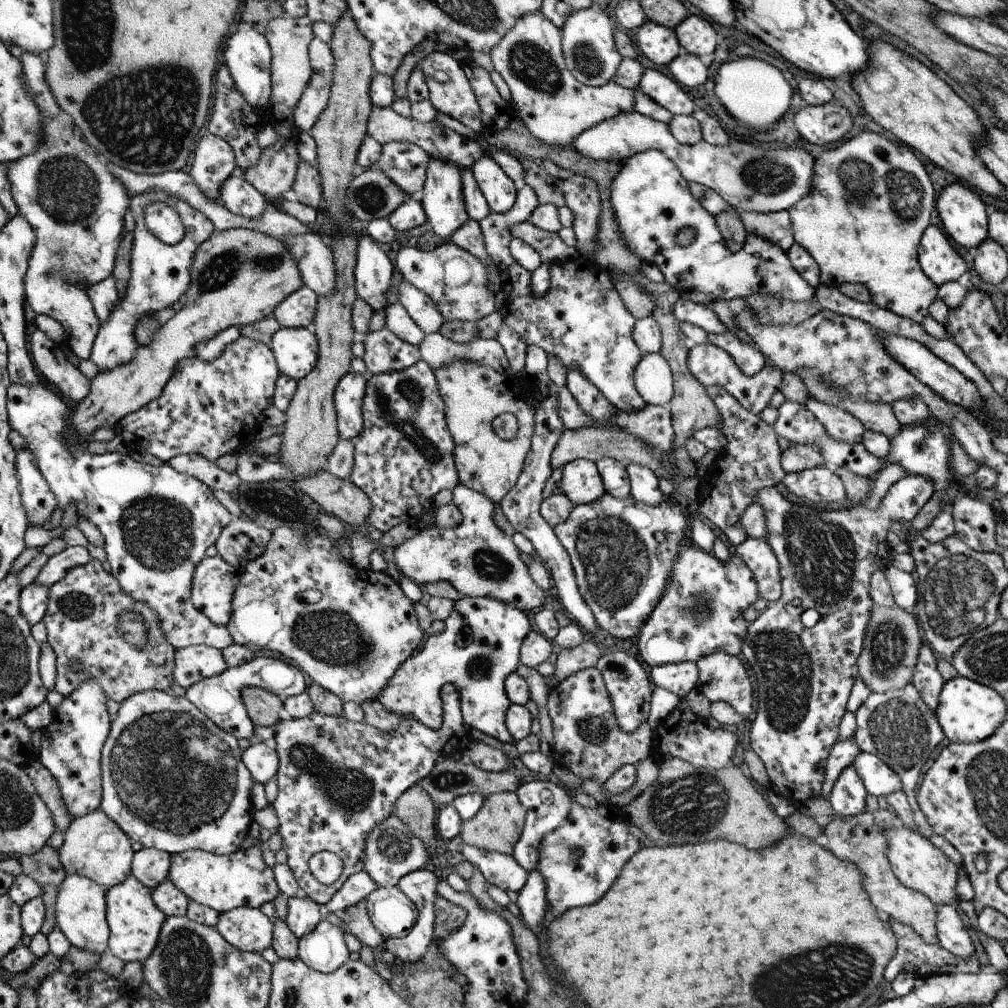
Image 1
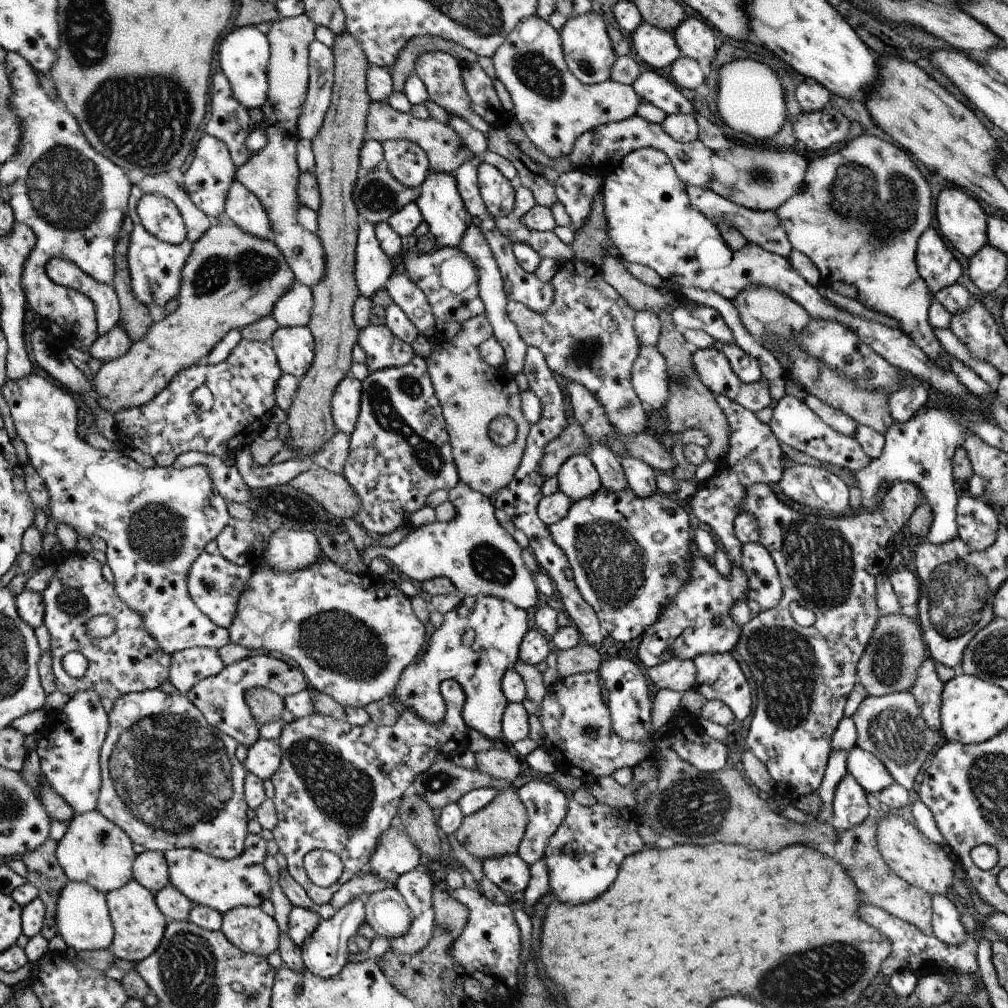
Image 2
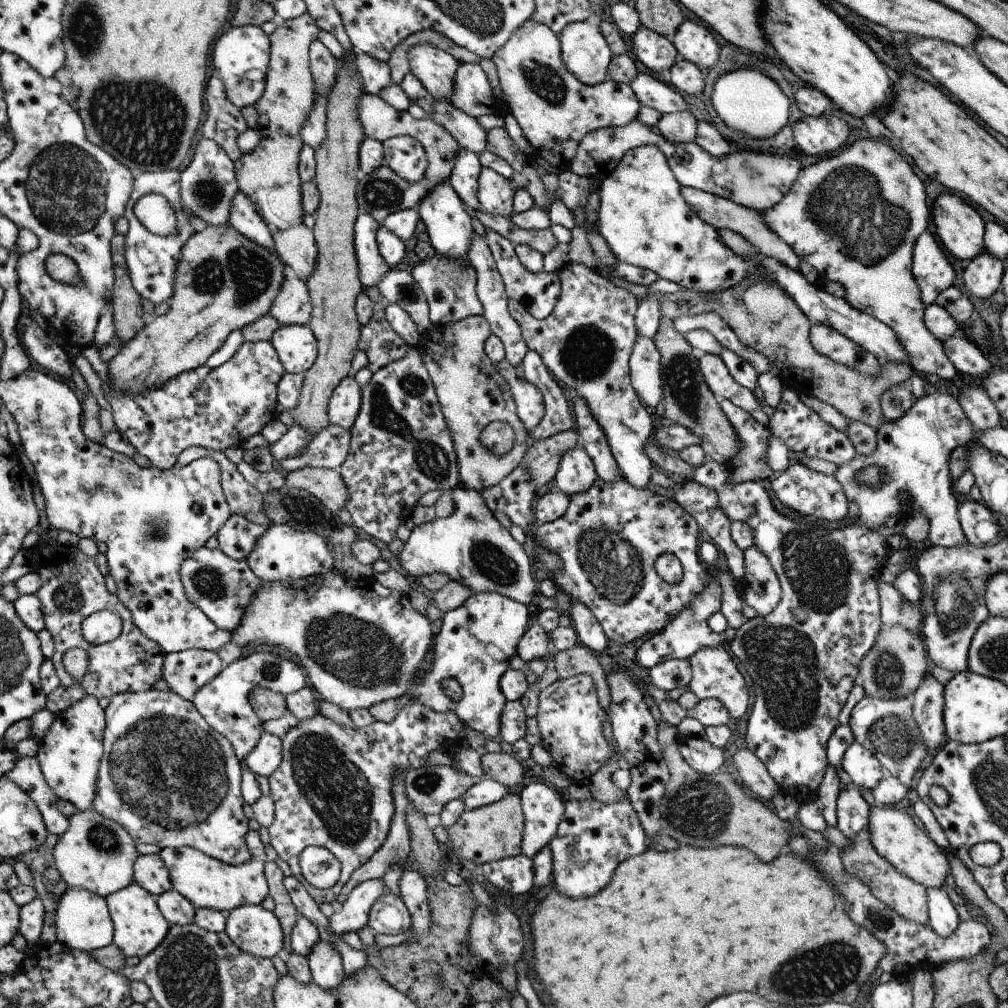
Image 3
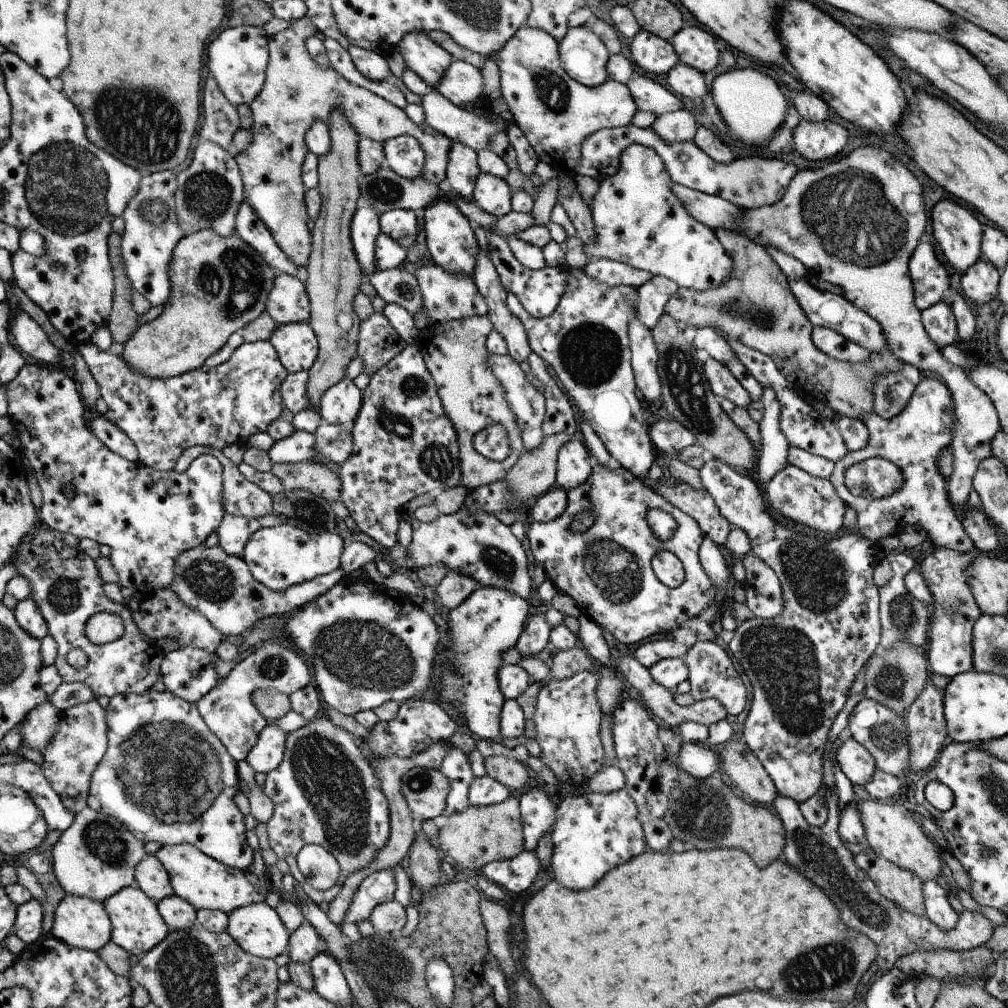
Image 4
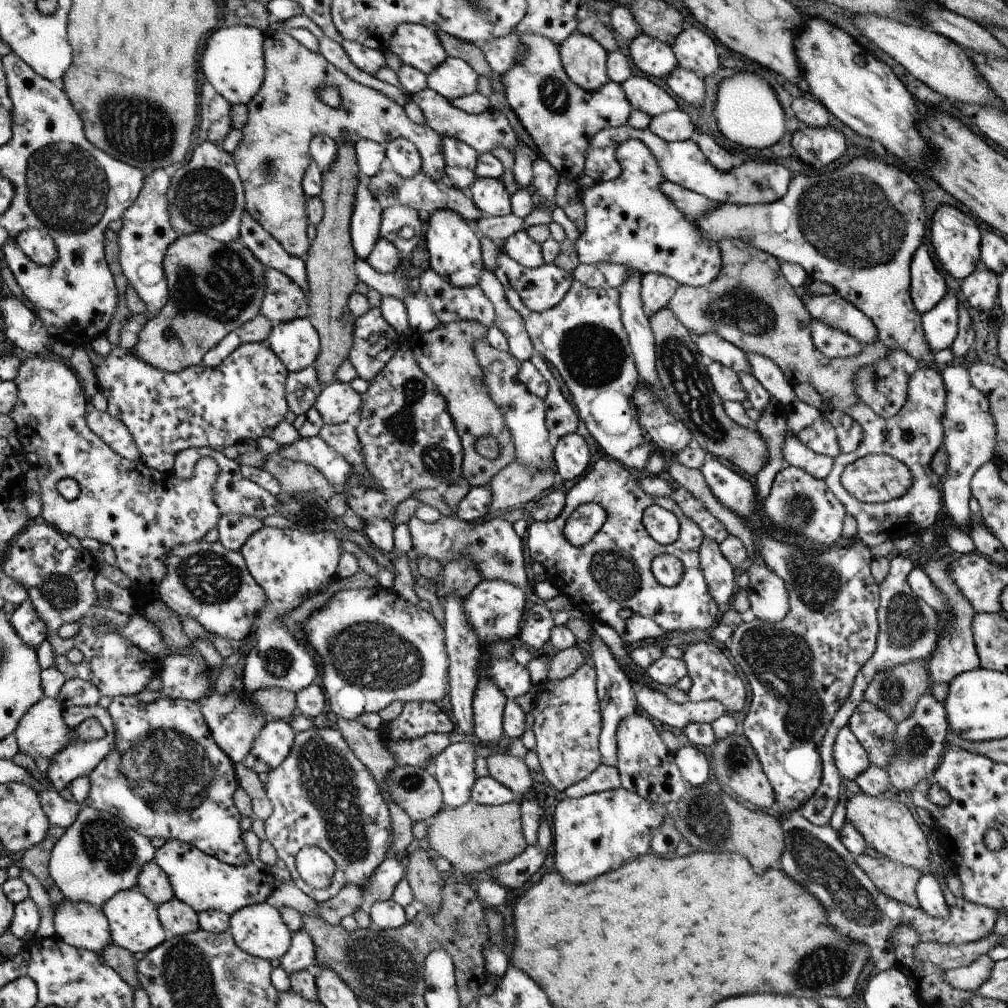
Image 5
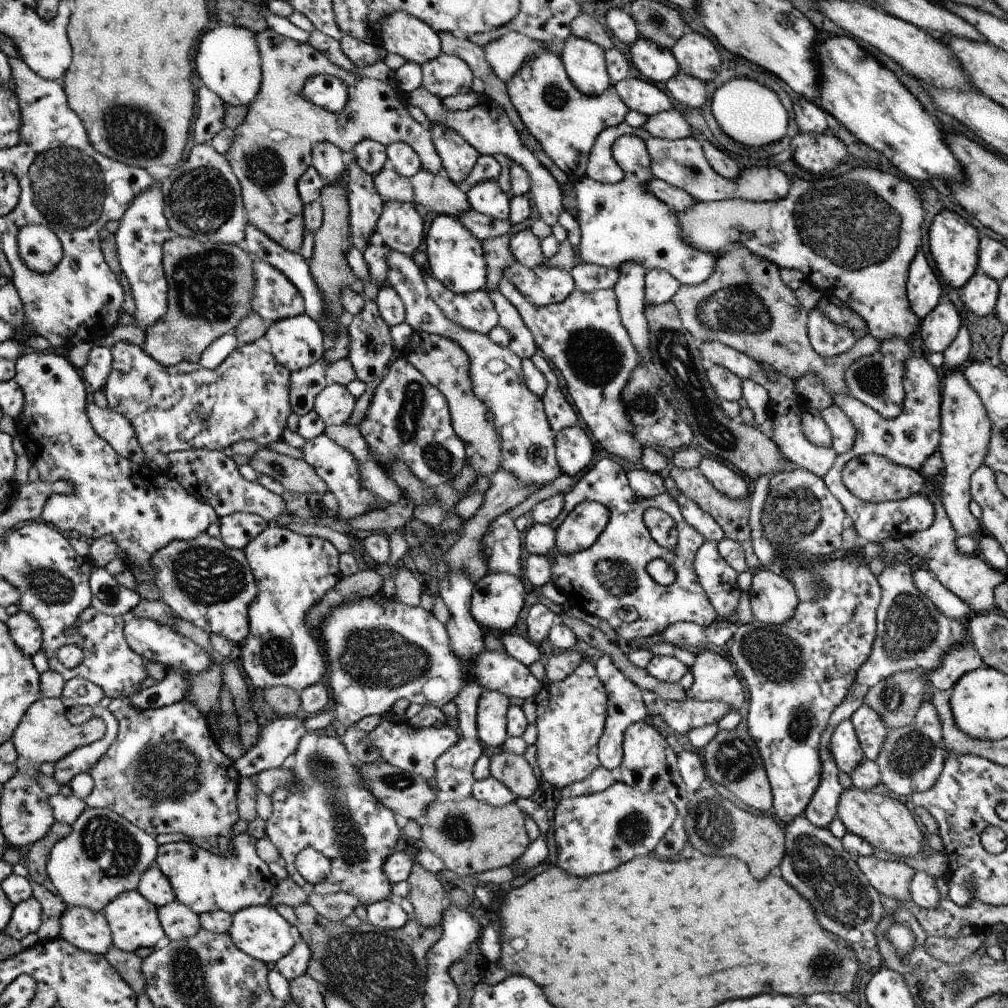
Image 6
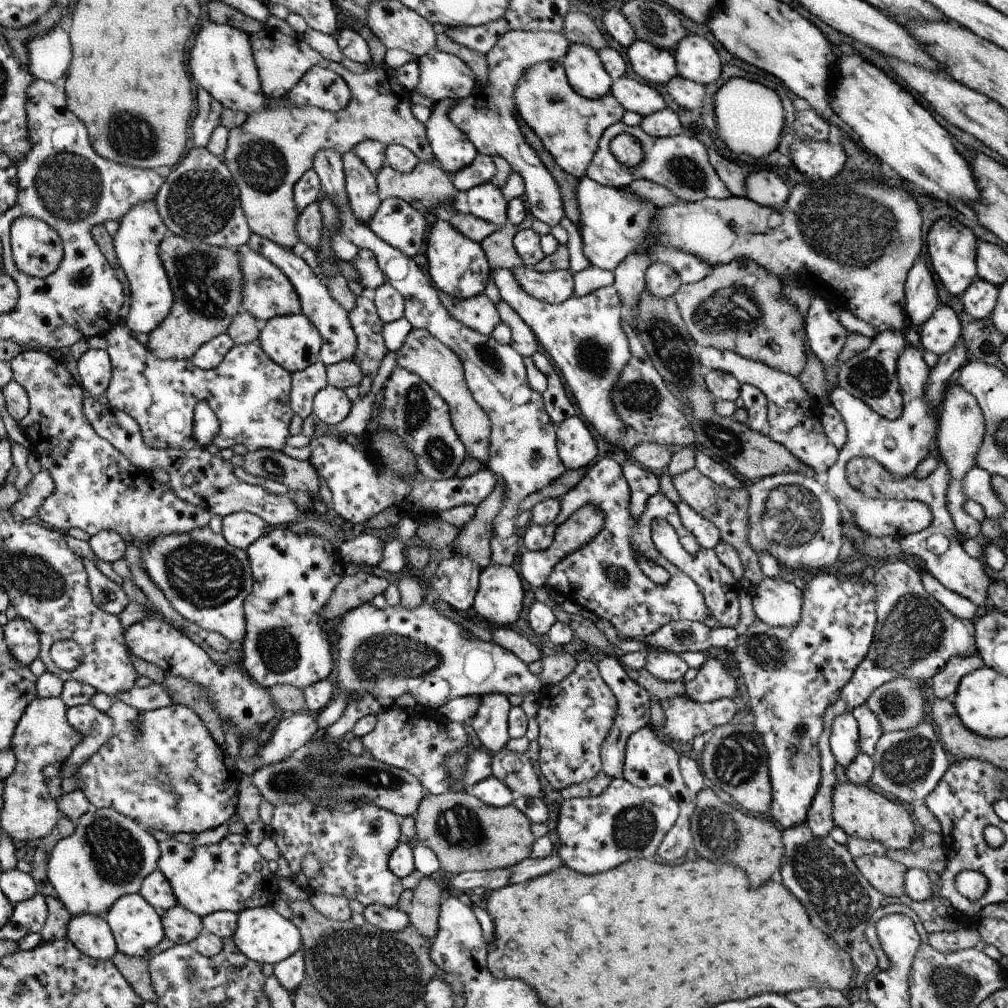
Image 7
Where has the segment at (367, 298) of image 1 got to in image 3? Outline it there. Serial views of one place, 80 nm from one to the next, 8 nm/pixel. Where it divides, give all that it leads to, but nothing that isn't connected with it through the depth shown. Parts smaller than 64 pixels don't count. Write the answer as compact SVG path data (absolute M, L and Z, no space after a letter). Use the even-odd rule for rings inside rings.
M363 213L355 224L355 248L364 290L377 286L384 274L391 269L378 248L376 233L379 226L379 222L368 213Z

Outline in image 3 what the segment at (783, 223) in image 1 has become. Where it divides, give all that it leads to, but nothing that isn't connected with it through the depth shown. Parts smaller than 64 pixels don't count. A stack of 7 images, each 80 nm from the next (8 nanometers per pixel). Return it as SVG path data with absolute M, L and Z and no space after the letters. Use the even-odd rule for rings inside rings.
M682 187L682 196L684 200L698 213L698 216L711 224L715 229L730 229L743 236L752 246L756 248L758 253L768 255L776 260L782 261L788 268L799 270L801 258L792 250L792 247L783 241L778 233L775 233L767 224L763 212L746 208L741 204L736 204L731 200L718 195L694 188Z

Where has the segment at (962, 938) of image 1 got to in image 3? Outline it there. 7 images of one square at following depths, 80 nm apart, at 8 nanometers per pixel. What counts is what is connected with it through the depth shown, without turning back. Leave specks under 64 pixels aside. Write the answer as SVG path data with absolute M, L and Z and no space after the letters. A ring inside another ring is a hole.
M927 889L929 926L942 938L951 937L961 923L958 912L943 889Z

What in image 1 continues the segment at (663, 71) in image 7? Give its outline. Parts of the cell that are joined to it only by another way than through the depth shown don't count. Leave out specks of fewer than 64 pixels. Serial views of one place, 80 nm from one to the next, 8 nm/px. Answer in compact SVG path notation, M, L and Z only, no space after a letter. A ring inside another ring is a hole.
M647 20L631 34L637 50L658 66L669 65L682 52L674 29L660 26L656 22Z

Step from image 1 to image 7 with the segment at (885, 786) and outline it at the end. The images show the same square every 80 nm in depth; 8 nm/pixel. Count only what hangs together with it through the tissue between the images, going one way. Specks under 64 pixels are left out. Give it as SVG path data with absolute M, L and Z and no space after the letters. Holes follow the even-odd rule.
M844 712L834 718L829 742L836 763L844 768L858 757L858 754L861 753L859 750L859 729L858 722L852 712Z

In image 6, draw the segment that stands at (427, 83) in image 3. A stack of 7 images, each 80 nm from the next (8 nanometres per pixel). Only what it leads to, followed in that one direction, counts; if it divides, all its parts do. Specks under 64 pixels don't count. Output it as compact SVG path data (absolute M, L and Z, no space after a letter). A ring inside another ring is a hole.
M398 11L381 24L381 42L388 53L422 66L441 54L440 33L410 13Z

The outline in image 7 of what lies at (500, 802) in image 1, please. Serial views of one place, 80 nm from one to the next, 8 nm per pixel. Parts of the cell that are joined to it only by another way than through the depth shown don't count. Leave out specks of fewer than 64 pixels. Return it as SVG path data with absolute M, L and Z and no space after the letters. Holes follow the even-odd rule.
M470 792L427 794L414 814L418 840L436 854L441 868L459 875L470 871L510 868L533 850L532 821L513 802L493 807Z

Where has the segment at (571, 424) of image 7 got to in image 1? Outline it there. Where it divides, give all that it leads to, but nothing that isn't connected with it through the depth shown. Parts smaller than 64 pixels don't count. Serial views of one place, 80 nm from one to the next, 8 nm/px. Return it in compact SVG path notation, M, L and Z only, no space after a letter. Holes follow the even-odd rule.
M577 459L568 462L563 468L562 493L573 505L590 504L605 496L604 482L598 473L597 464L590 460Z

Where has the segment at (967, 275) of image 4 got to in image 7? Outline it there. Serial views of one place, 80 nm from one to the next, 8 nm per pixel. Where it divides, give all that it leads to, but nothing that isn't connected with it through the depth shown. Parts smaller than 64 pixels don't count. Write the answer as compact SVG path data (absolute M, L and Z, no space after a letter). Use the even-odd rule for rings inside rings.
M976 278L961 294L961 303L966 312L975 319L991 316L999 295L999 287L987 280Z

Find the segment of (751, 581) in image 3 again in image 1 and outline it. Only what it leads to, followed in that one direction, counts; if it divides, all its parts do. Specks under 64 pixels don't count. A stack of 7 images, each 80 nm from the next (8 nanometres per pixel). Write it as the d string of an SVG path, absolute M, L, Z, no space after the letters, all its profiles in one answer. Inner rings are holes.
M747 537L744 542L736 546L736 554L754 574L754 580L758 584L758 598L766 599L768 604L778 601L782 588L780 566L776 554L772 552L766 540Z

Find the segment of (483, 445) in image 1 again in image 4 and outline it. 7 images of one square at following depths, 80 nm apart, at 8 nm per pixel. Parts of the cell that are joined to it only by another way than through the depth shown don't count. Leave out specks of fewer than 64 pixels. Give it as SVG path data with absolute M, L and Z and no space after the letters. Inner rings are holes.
M474 315L468 319L453 320L444 324L432 323L421 329L420 337L412 342L423 354L426 368L432 373L437 384L445 412L456 431L456 436L459 436L462 485L470 491L504 480L526 451L517 417L505 397L505 388L489 367L490 354L486 343L493 329L488 316ZM493 424L504 427L510 439L511 451L503 461L490 460L476 449L476 436Z

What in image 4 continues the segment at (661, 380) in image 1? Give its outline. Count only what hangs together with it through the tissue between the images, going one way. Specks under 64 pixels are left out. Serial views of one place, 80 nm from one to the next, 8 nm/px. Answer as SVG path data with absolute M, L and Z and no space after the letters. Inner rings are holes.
M636 312L633 323L629 324L629 344L632 346L631 366L633 368L636 388L642 400L647 404L661 397L661 380L657 371L659 367L659 354L651 330L648 330L644 324L638 320Z

